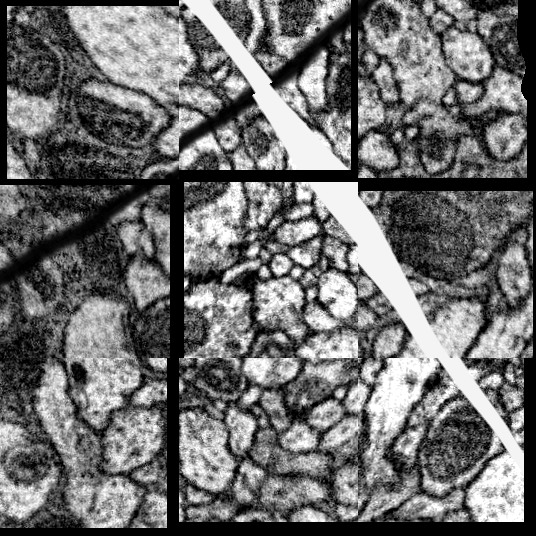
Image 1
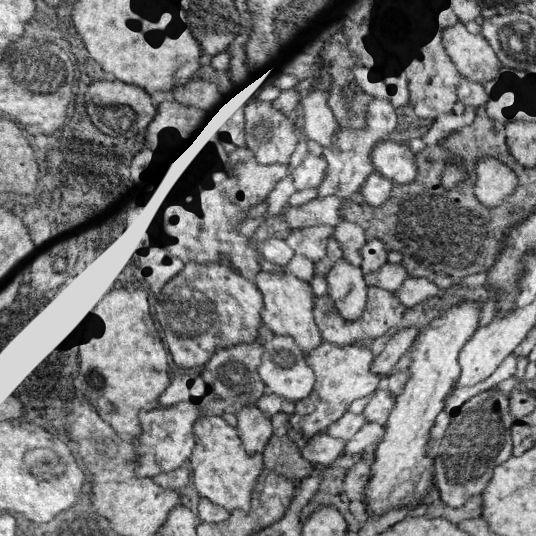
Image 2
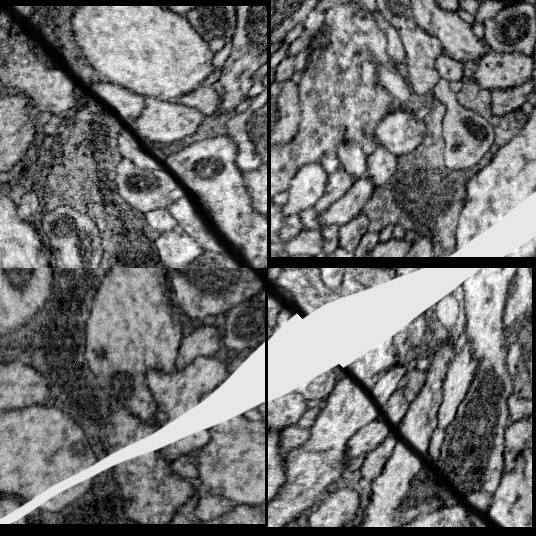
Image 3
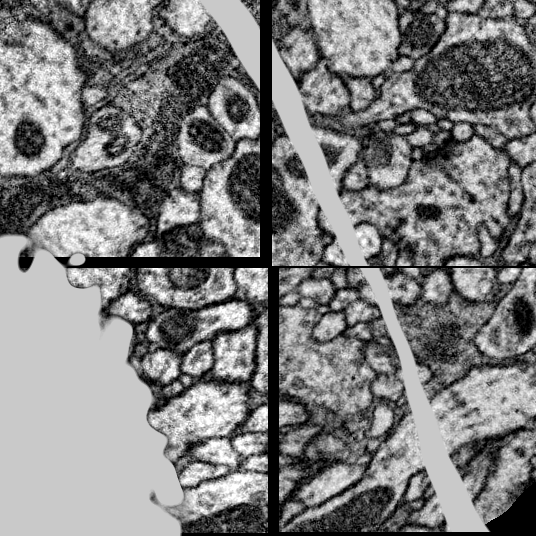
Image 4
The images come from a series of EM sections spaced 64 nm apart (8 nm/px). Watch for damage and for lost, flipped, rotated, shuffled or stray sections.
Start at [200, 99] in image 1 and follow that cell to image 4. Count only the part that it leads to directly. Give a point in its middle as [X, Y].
[361, 90]

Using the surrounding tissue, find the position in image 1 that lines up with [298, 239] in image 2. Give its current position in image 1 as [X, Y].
[298, 252]

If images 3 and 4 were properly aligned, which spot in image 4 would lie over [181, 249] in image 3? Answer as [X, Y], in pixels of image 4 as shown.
[184, 209]

